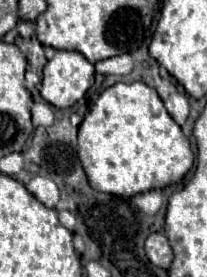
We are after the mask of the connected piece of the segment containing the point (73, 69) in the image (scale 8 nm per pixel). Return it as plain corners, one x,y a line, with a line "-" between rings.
56,51
56,55
44,65
42,97
58,107
72,107
94,83
94,65
78,51

